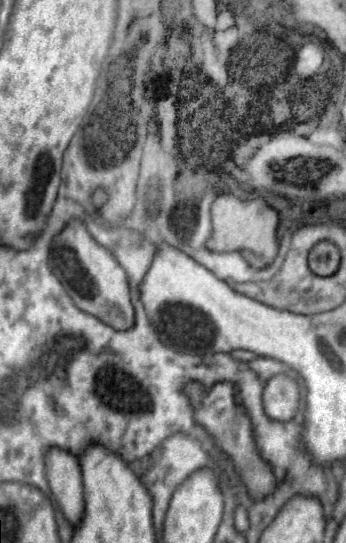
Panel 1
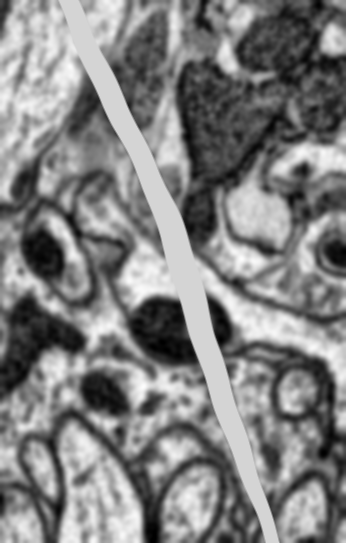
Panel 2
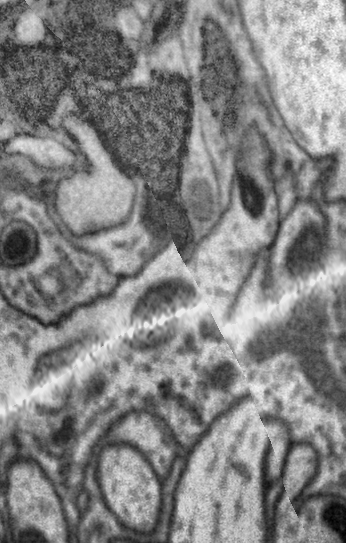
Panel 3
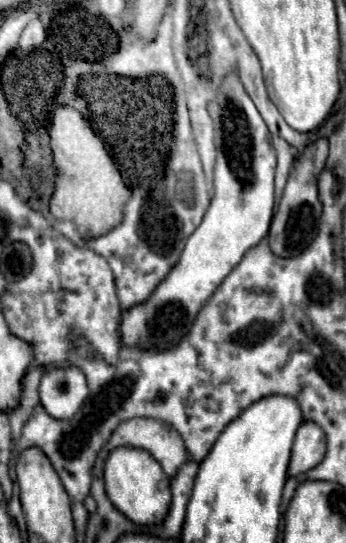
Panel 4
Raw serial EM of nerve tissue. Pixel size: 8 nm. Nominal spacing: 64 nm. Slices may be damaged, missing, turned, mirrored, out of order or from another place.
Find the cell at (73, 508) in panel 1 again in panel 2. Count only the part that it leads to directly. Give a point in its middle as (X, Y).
(38, 456)

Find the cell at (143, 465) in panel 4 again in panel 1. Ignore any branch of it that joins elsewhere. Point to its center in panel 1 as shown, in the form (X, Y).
(194, 517)

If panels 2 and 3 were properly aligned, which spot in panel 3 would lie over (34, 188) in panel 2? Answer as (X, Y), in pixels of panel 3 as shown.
(310, 193)

